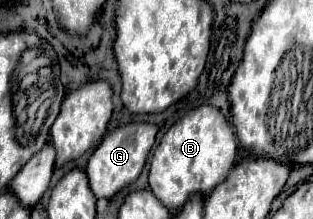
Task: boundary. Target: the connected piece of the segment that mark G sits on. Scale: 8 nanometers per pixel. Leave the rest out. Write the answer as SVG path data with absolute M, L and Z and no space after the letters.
M139 122L139 124L129 124L123 128L117 128L101 140L101 144L91 154L89 164L87 164L87 178L89 178L89 186L95 194L95 198L107 198L109 200L119 190L123 190L125 186L129 186L131 182L137 180L137 176L141 174L141 170L147 162L149 150L155 144L157 132L159 132L159 128L155 124Z

